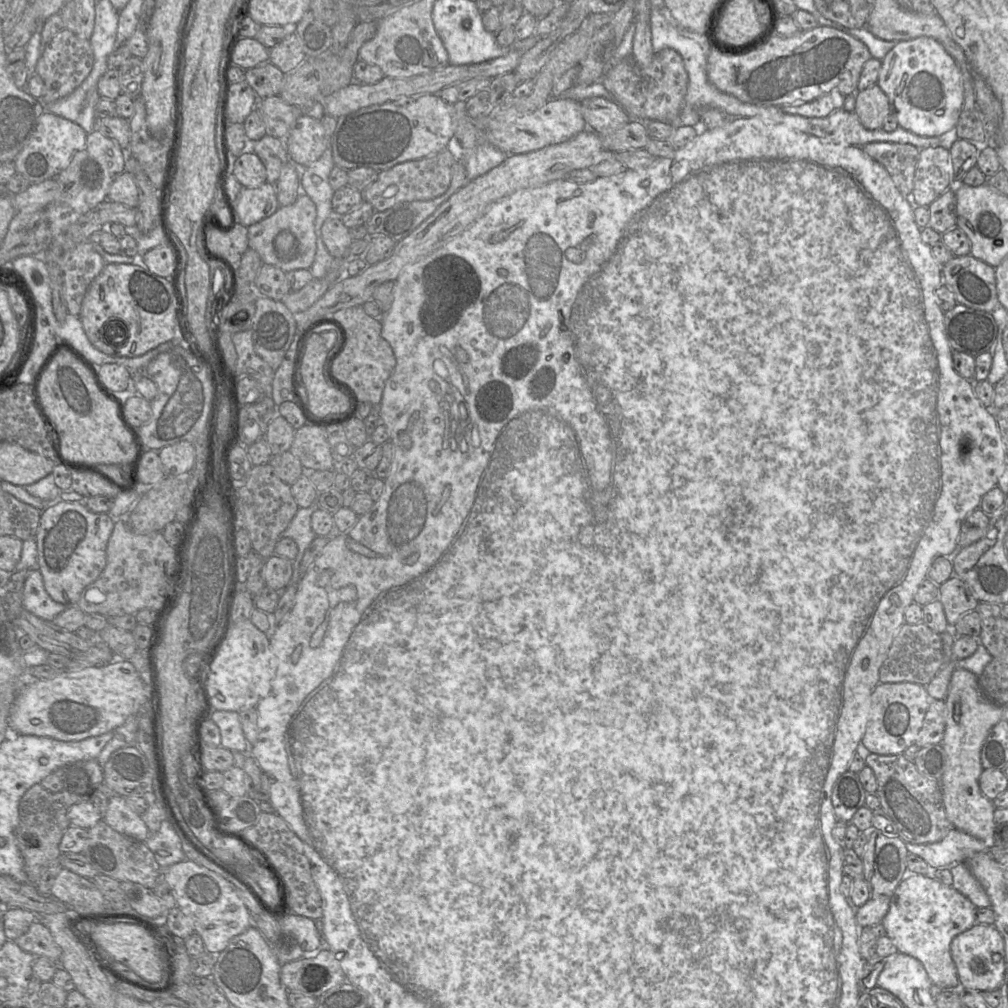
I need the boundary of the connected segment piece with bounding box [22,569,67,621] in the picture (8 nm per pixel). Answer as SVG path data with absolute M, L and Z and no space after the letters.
M33 569L25 580L22 605L30 613L47 621L53 621L58 614L67 609L66 605L54 601L47 593L38 569Z

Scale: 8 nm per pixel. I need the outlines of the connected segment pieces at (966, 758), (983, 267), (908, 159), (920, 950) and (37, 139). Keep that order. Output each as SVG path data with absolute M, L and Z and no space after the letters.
M956 669L953 672L945 704L947 708L946 727L940 744L946 752L946 768L939 783L946 816L954 828L982 841L989 841L997 824L993 818L995 810L993 802L982 794L979 787L979 777L984 770L981 766L980 753L983 742L991 728L1003 719L1002 712L1004 706L987 700L980 691L978 677L965 669Z
M970 254L954 256L942 266L942 278L958 304L987 312L999 306L995 268Z
M871 142L862 149L884 166L902 195L911 197L920 149L911 144L892 142Z
M907 873L890 897L889 910L881 923L898 952L918 959L934 985L960 988L950 945L955 936L977 923L977 907L952 886L917 873Z
M44 111L38 119L33 135L13 161L16 172L31 184L56 178L69 165L73 156L85 147L86 137L87 133L78 124Z

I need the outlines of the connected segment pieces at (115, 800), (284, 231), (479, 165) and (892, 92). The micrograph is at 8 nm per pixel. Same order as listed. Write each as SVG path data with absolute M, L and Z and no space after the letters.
M120 795L109 799L103 820L115 831L137 841L145 842L150 833L141 815L133 811L126 798Z
M300 194L297 200L289 205L279 207L270 217L248 227L248 246L255 250L264 264L270 264L284 272L297 269L309 269L313 264L316 253L315 234L316 206L306 194Z
M480 143L474 150L466 152L463 163L468 181L484 175L502 164L508 155L502 150L488 143Z
M921 36L897 42L881 61L877 85L888 97L891 113L896 116L900 127L918 136L953 139L964 104L962 75L954 59L938 41Z

